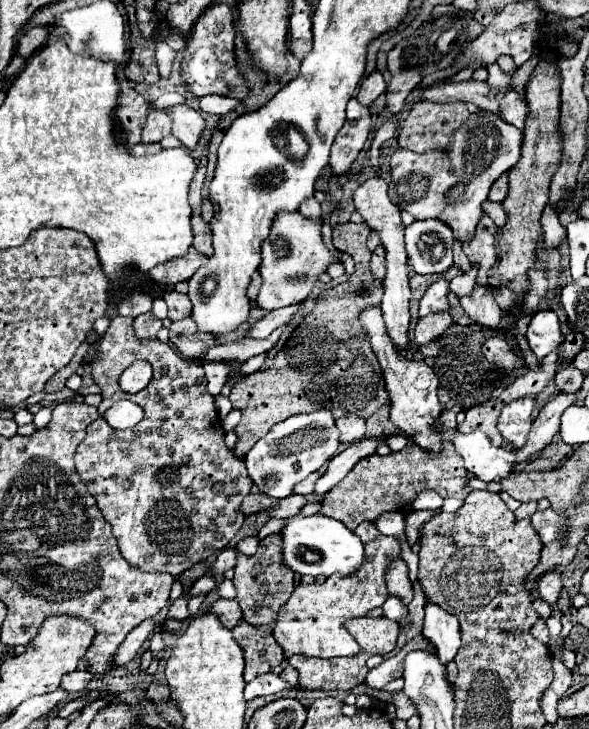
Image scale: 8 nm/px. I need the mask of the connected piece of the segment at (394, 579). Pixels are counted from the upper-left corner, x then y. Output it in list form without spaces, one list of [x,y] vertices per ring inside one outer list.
[[[396,559],[396,563],[392,563],[392,567],[386,573],[386,581],[390,595],[398,597],[406,605],[412,601],[412,583],[408,579],[408,567],[402,559]]]

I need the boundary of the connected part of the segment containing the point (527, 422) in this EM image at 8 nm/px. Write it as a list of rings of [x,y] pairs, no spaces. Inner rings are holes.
[[[528,395],[508,403],[498,417],[498,431],[508,443],[514,445],[514,449],[520,449],[526,445],[526,437],[532,427],[534,405],[536,405],[534,397]]]

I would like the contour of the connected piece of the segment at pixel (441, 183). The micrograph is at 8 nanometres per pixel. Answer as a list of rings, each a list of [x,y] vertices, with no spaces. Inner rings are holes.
[[[478,111],[470,115],[468,123],[456,131],[448,151],[428,151],[416,155],[412,151],[396,149],[390,157],[392,183],[388,195],[402,211],[412,213],[416,219],[440,219],[448,223],[458,241],[468,241],[484,215],[482,203],[488,197],[492,183],[510,171],[520,159],[524,133],[508,125],[498,115]]]

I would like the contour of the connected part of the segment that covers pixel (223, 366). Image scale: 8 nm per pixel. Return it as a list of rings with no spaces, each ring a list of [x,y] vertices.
[[[206,361],[204,365],[204,371],[206,371],[206,379],[208,379],[208,391],[212,395],[220,395],[222,387],[226,385],[226,381],[230,379],[230,373],[232,373],[232,365],[230,363],[212,363],[212,361]]]

